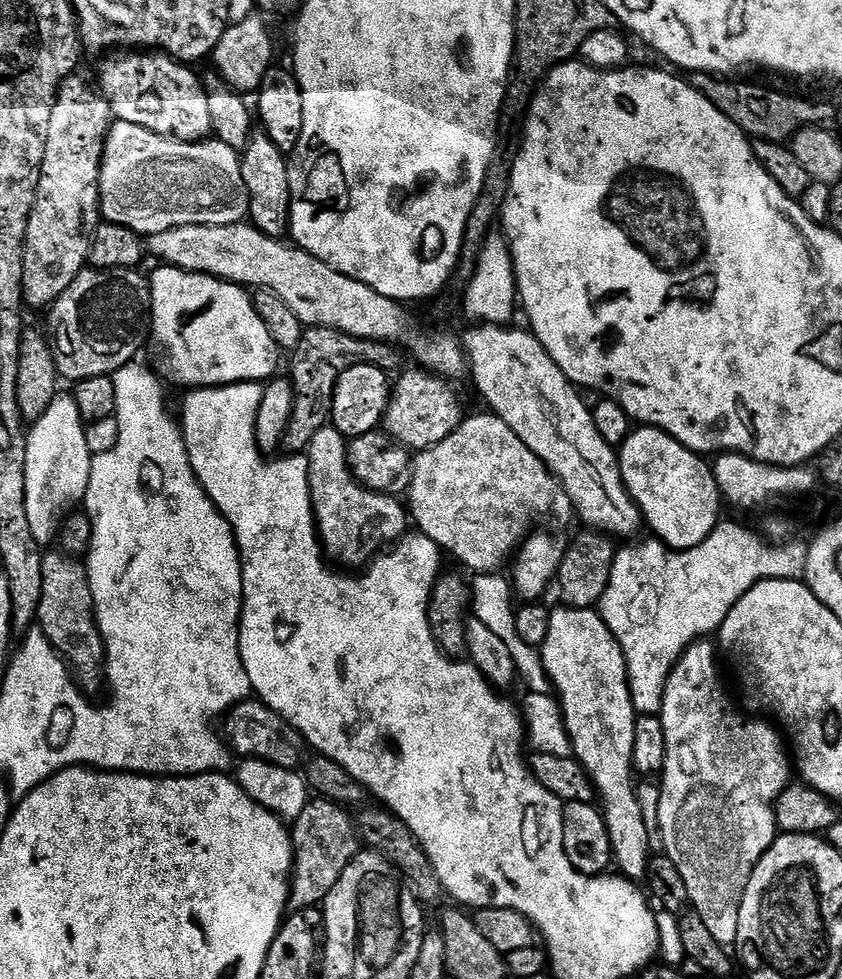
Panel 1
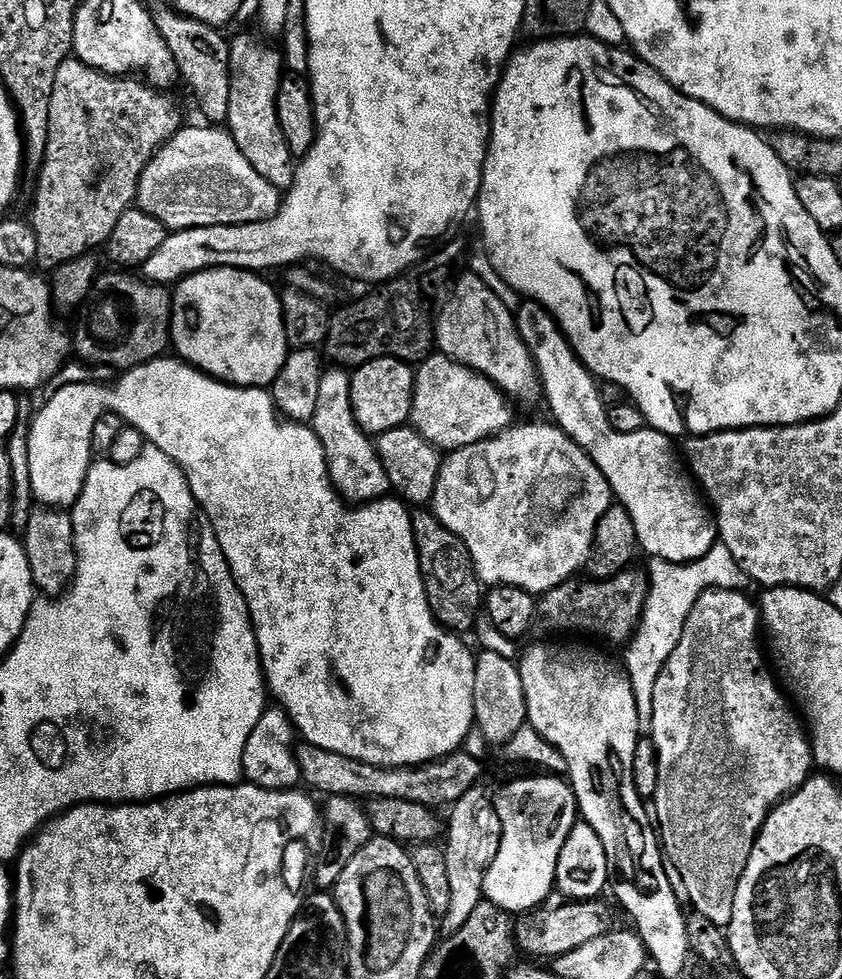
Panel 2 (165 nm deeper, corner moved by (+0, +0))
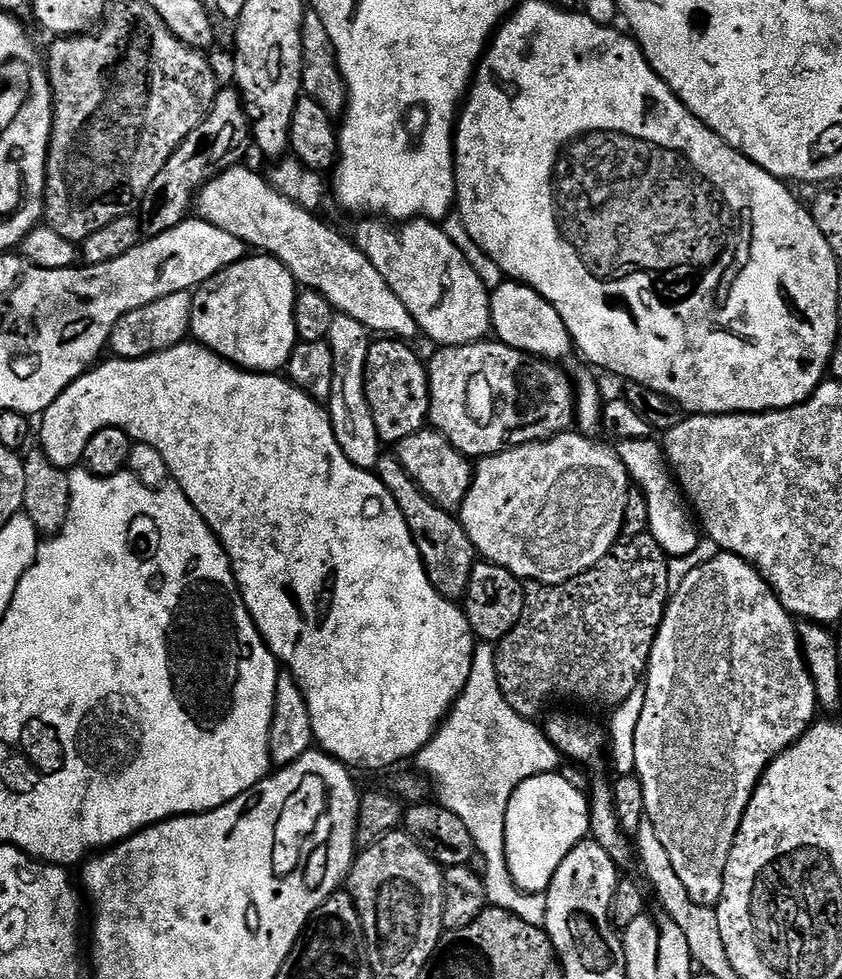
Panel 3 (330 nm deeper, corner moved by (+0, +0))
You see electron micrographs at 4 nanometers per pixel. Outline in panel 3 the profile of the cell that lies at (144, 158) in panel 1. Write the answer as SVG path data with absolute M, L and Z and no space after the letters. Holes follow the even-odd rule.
M244 167L227 168L224 172L219 172L213 180L207 181L204 187L196 193L194 212L199 219L218 226L218 230L226 230L226 234L234 234L234 238L241 240L249 249L273 256L278 262L282 262L282 266L286 266L286 270L290 270L290 274L301 289L309 288L322 294L322 298L326 298L326 302L330 302L330 306L337 313L362 322L368 331L397 336L403 340L411 340L410 338L419 335L419 325L414 322L406 306L394 294L390 286L386 285L382 274L378 273L374 264L362 254L360 248L356 247L351 239L346 240L330 225L323 224L316 217L315 211L286 198L279 190L272 187L265 177L263 180L258 173L251 172L250 169Z

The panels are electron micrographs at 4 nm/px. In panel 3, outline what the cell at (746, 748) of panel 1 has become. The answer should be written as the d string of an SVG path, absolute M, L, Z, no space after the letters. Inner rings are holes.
M720 552L710 562L690 570L690 574L686 574L686 578L682 578L680 585L671 593L660 633L656 636L648 659L648 671L642 687L642 718L638 718L638 730L634 734L634 775L642 782L642 794L646 798L644 814L646 820L653 824L658 841L662 842L663 849L669 854L671 865L678 874L679 881L686 886L690 898L702 906L715 908L722 898L726 862L730 858L734 838L742 826L746 806L762 774L789 746L796 744L798 738L802 738L802 734L808 731L817 719L816 687L812 675L808 672L808 664L804 661L804 649L800 642L797 621L792 613L782 606L782 602L776 597L776 591L766 583L753 564L746 563L741 556L735 556L733 552Z

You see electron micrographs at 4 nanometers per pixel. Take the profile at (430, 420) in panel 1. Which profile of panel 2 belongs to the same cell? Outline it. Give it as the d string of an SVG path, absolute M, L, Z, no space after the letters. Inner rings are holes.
M432 354L415 369L415 374L416 385L410 424L435 448L445 453L456 452L513 427L513 401L481 372L475 372L446 355Z

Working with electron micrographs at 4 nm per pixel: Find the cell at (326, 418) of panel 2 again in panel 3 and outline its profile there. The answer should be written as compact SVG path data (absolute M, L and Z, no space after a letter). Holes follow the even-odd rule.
M337 314L334 322L330 322L327 341L334 354L334 386L326 402L326 411L332 423L334 438L338 438L338 446L342 446L342 454L346 454L346 458L350 458L354 466L375 469L382 455L382 445L378 438L378 426L374 426L374 414L370 414L370 402L366 402L364 385L370 332L362 322Z

